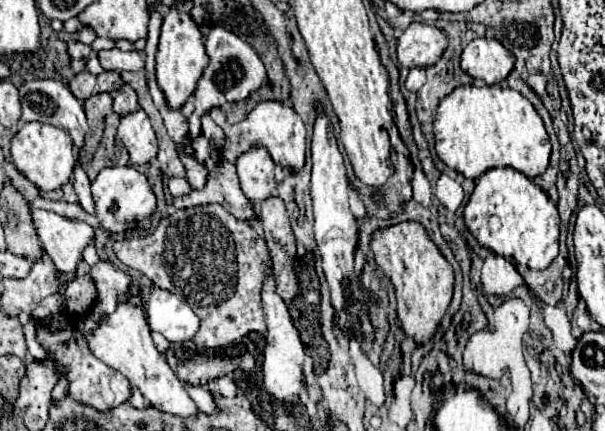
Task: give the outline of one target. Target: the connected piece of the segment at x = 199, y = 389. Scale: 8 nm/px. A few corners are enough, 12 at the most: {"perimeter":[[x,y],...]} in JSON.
{"perimeter":[[186,383],[190,399],[200,411],[214,413],[212,393],[202,385]]}

